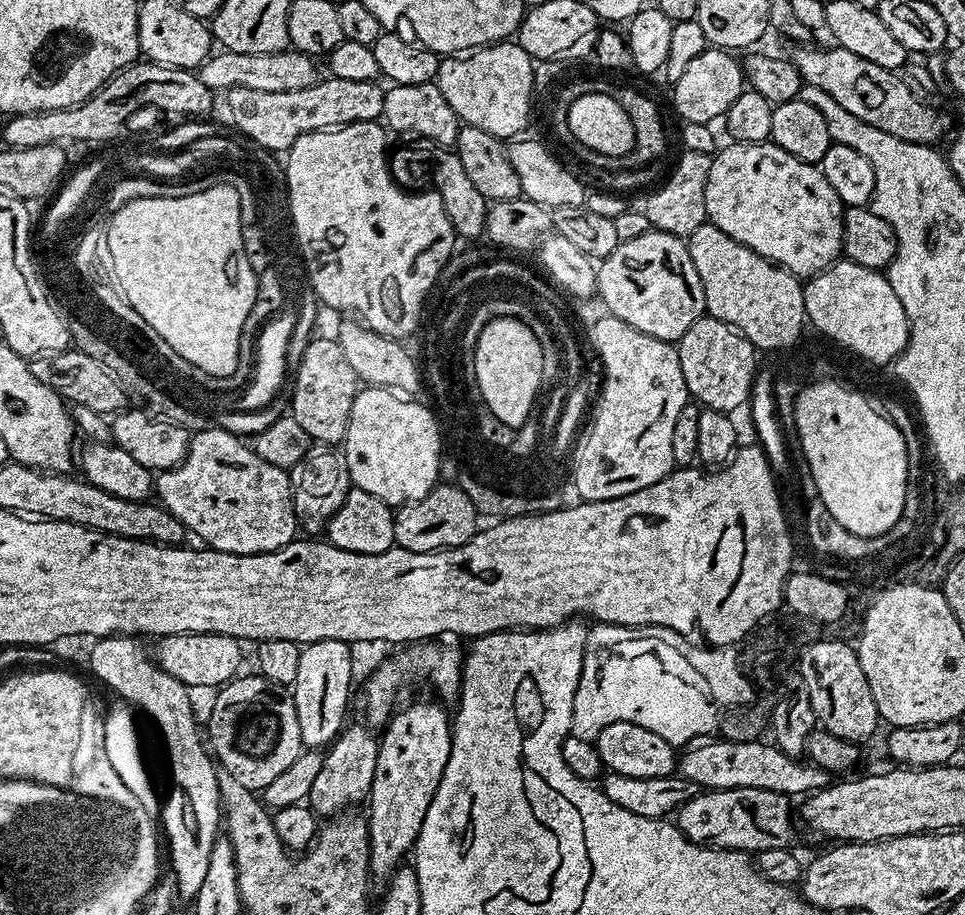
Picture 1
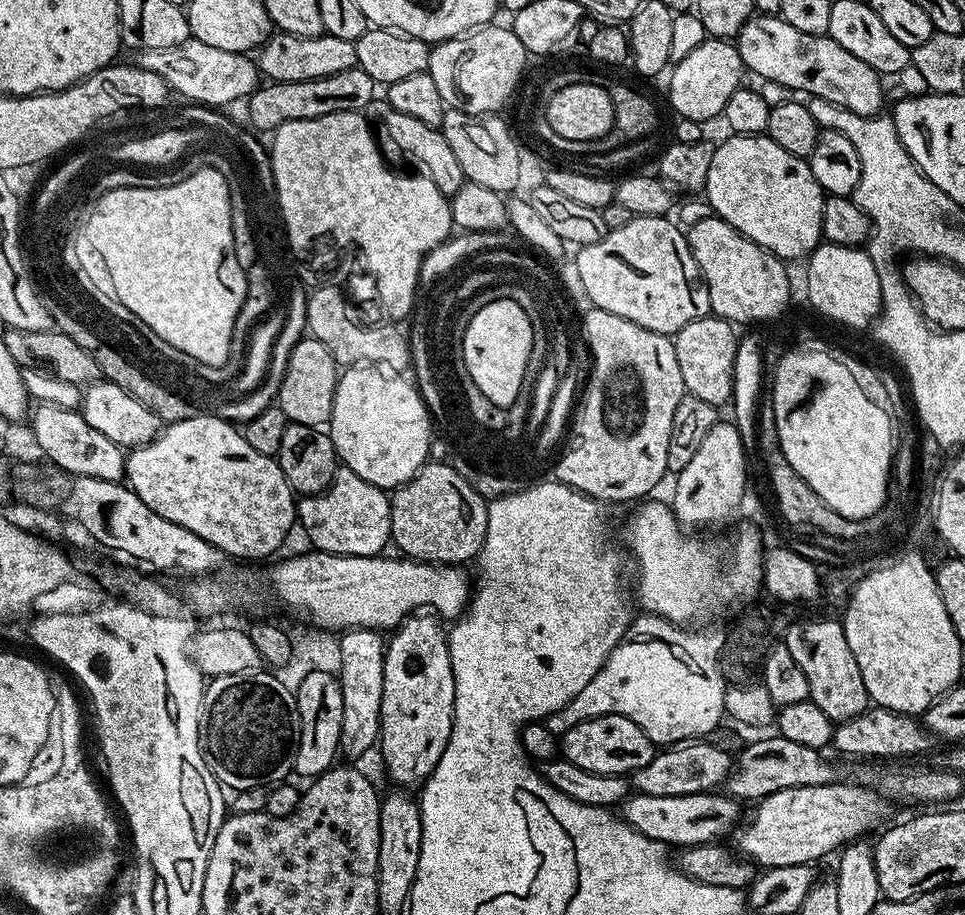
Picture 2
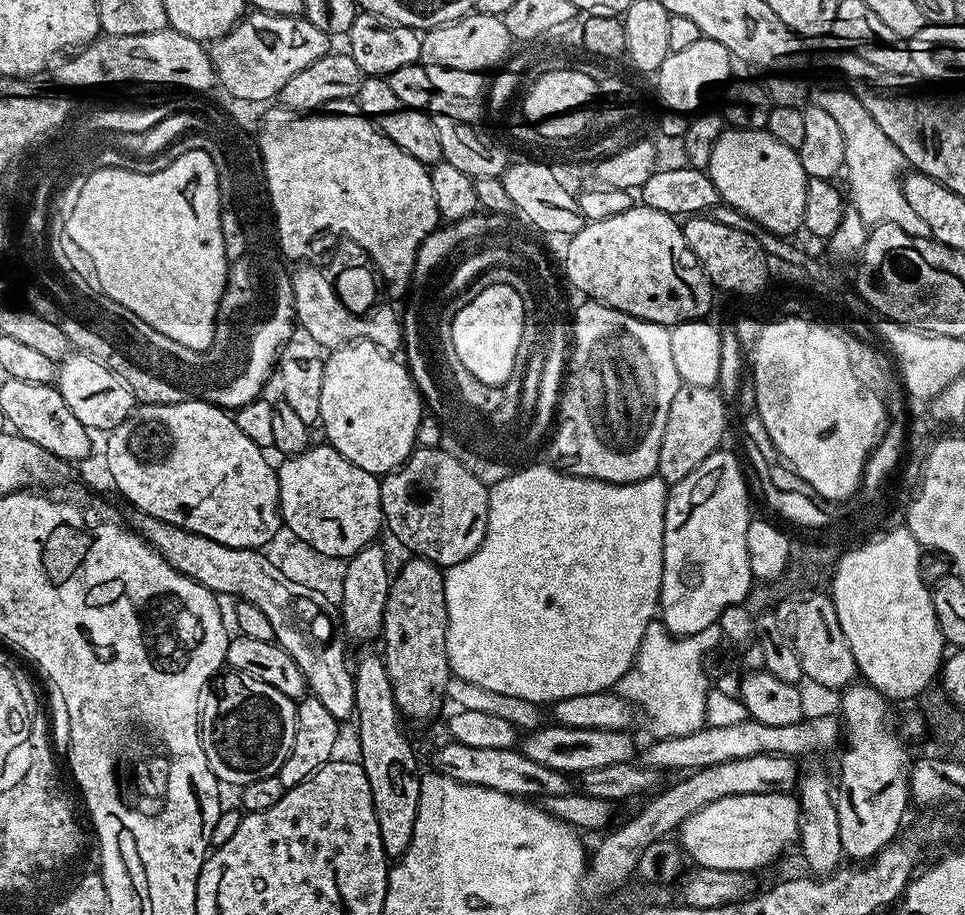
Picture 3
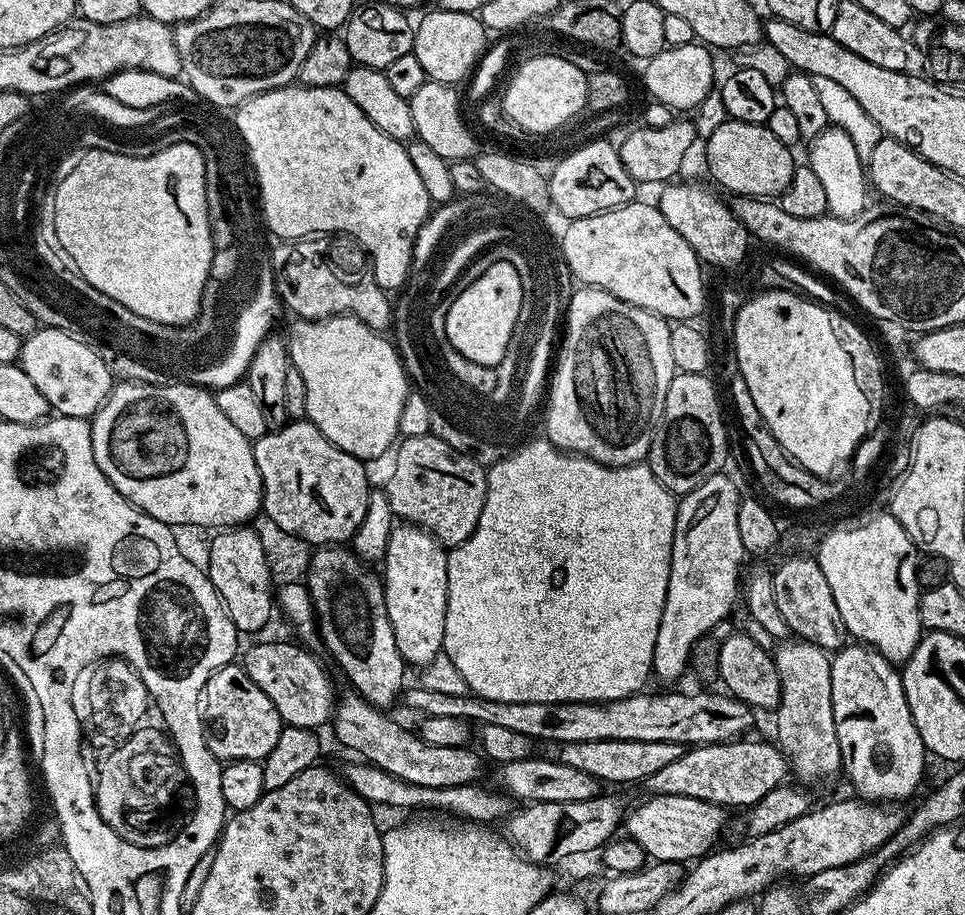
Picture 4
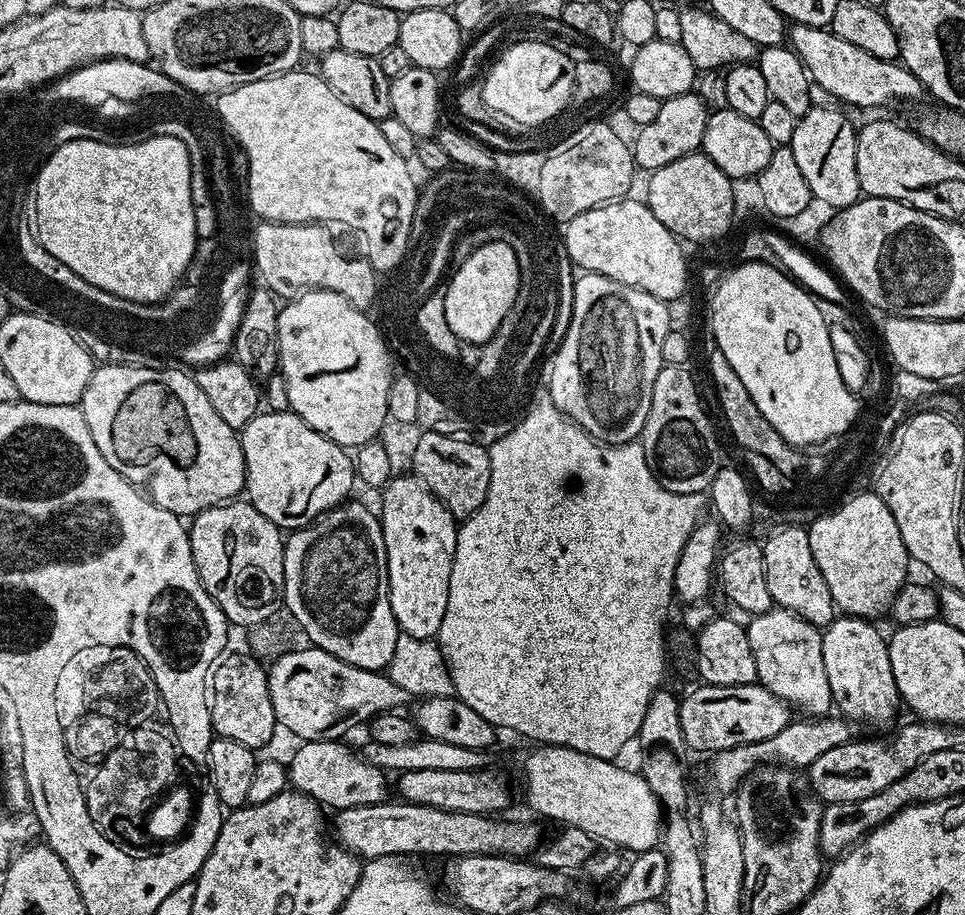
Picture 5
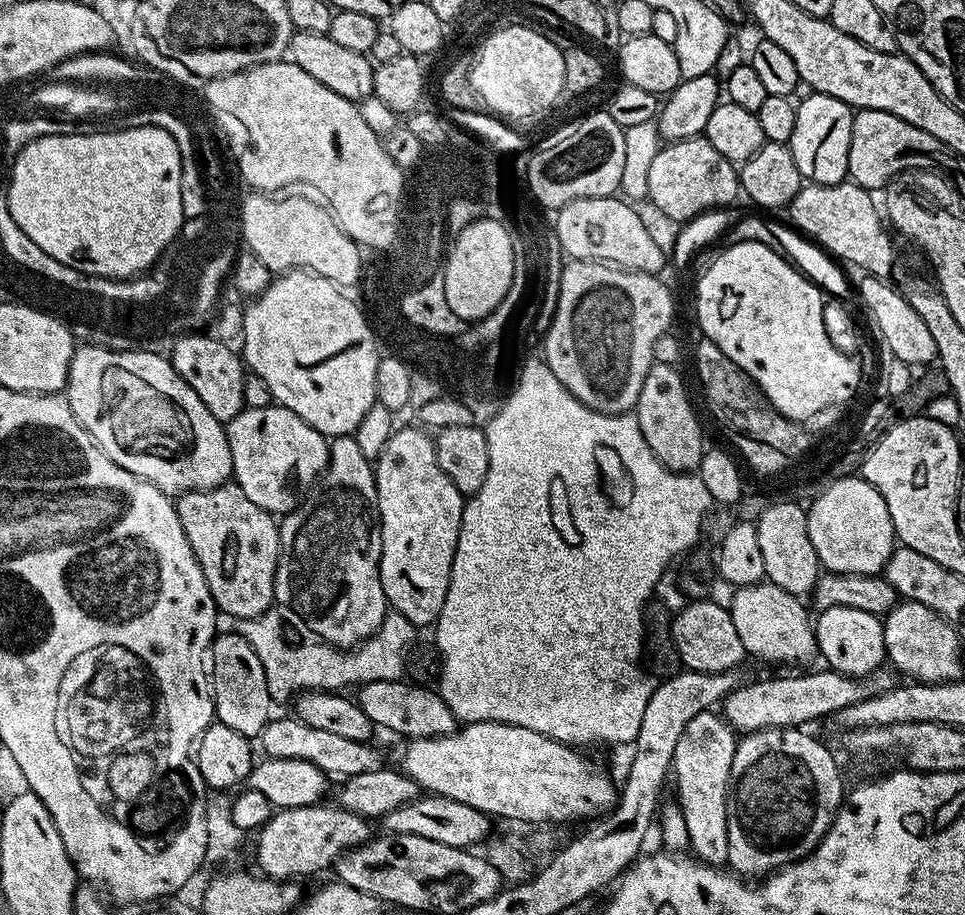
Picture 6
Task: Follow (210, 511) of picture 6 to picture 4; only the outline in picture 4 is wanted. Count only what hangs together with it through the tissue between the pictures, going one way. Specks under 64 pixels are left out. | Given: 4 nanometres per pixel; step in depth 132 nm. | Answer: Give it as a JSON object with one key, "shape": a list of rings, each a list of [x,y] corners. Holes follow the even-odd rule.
{"shape":[[[252,526],[225,528],[217,531],[208,548],[206,571],[210,582],[216,587],[220,601],[234,622],[237,633],[260,632],[268,624],[274,612],[274,577],[260,532]]]}

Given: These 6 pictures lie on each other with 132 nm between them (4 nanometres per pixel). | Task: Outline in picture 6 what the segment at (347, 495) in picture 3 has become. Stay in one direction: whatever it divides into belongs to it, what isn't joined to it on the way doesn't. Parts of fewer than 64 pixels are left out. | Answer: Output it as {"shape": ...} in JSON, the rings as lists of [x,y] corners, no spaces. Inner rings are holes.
{"shape":[[[245,408],[227,421],[226,431],[235,484],[254,506],[267,512],[291,512],[298,503],[296,491],[311,489],[328,466],[329,441],[289,408]]]}

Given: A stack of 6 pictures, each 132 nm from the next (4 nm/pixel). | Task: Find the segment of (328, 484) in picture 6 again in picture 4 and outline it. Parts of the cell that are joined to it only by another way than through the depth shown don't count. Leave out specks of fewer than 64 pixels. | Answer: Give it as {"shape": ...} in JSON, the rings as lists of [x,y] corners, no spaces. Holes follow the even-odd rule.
{"shape":[[[320,546],[308,561],[306,587],[316,610],[319,639],[324,639],[329,654],[352,683],[349,685],[368,704],[388,710],[405,691],[406,665],[398,654],[398,642],[394,642],[394,630],[386,614],[384,581],[368,568],[351,547]]]}

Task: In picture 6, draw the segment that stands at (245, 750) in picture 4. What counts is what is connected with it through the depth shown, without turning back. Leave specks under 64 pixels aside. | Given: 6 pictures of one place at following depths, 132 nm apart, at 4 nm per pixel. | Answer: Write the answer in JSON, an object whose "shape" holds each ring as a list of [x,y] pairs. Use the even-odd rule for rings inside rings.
{"shape":[[[235,630],[223,632],[210,645],[210,687],[212,700],[216,704],[215,719],[230,726],[230,730],[238,730],[238,734],[256,738],[274,716],[274,701],[266,682],[266,670],[262,670],[258,654],[254,654],[250,642],[246,642],[244,636]]]}

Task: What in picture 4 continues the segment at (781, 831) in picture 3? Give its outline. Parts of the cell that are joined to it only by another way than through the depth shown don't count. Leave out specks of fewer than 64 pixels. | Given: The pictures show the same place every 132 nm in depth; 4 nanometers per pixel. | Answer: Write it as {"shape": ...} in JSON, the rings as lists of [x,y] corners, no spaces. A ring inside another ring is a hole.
{"shape":[[[685,796],[647,797],[632,813],[627,813],[627,835],[653,861],[674,860],[677,862],[692,862],[701,856],[709,855],[717,847],[716,839],[724,828],[725,809],[719,804],[702,802],[698,798]]]}

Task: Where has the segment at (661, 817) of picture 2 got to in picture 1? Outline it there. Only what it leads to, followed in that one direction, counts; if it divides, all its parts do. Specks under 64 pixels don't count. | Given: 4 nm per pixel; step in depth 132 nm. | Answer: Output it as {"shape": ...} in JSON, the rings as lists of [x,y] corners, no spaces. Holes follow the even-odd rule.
{"shape":[[[717,788],[715,790],[704,790],[697,794],[694,798],[690,798],[681,808],[676,809],[674,813],[674,823],[683,836],[690,841],[691,844],[705,844],[707,848],[733,848],[736,852],[746,852],[755,854],[762,850],[770,850],[771,848],[787,848],[793,842],[792,840],[792,816],[794,820],[794,808],[791,808],[789,797],[778,794],[774,790],[758,790],[757,788]]]}

